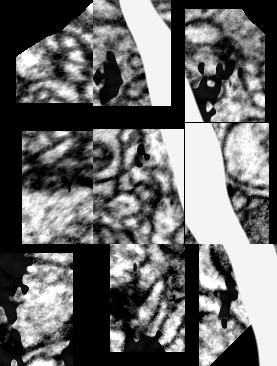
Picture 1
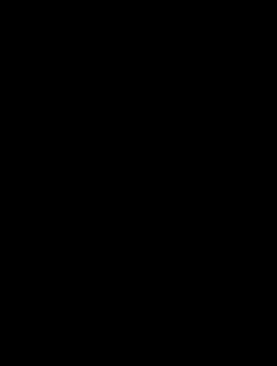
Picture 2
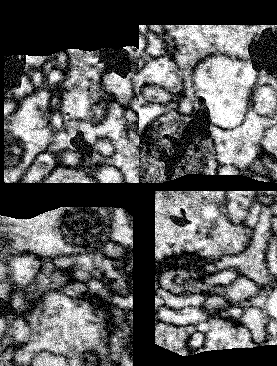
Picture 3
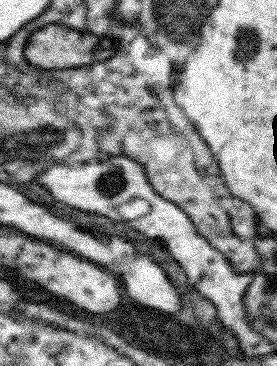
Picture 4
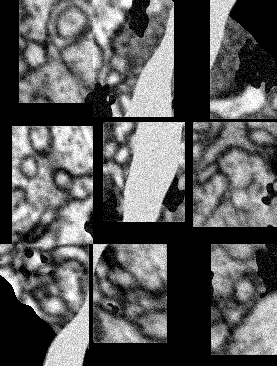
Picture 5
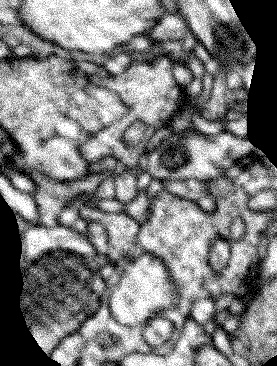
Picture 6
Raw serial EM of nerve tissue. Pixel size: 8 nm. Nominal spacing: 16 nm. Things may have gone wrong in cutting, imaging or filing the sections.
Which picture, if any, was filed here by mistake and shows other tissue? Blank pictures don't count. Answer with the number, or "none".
4

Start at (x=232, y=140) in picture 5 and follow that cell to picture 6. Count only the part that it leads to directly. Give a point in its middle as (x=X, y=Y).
(x=49, y=198)

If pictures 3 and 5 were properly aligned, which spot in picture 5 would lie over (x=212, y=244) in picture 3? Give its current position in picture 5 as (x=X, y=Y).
(x=255, y=170)

